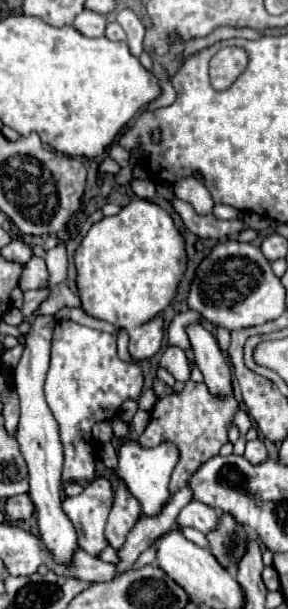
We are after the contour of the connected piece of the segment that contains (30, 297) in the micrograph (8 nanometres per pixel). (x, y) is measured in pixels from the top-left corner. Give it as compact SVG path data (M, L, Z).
M42 288L42 290L30 290L24 294L24 308L22 314L26 316L26 320L30 320L32 312L40 306L40 302L44 302L50 296L50 288Z

